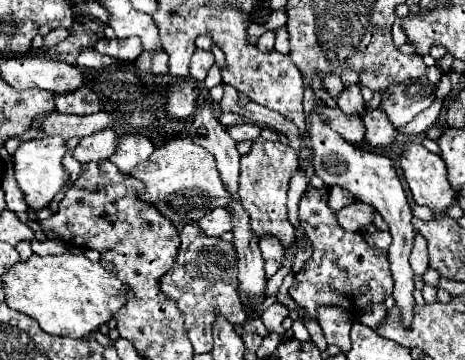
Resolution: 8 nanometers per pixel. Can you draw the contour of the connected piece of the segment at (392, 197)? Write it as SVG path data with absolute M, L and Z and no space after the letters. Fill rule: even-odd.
M315 96L315 104L311 110L311 124L309 124L309 136L311 136L311 146L313 146L313 170L315 174L331 188L331 186L341 186L345 190L349 190L355 200L361 200L365 204L371 204L381 216L383 220L389 224L389 232L393 236L393 244L389 246L389 264L391 264L391 272L393 272L393 298L401 310L401 324L405 328L411 326L413 322L413 308L415 308L415 298L413 298L413 270L409 266L409 254L413 248L413 226L411 226L411 206L407 202L403 184L397 176L397 168L395 164L387 158L387 156L379 156L373 152L363 152L359 148L355 148L353 144L345 142L345 138L341 138L341 134L337 134L323 118L321 114L317 114L321 108L325 106L325 102L321 98Z

